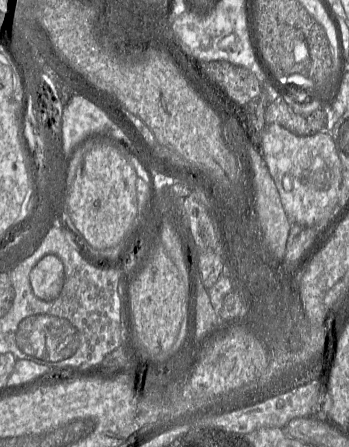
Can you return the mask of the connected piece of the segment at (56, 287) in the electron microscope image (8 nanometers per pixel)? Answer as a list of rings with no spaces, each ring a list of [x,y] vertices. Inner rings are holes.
[[[54,254],[42,257],[30,272],[29,280],[36,297],[44,301],[56,299],[64,285],[64,265]]]

